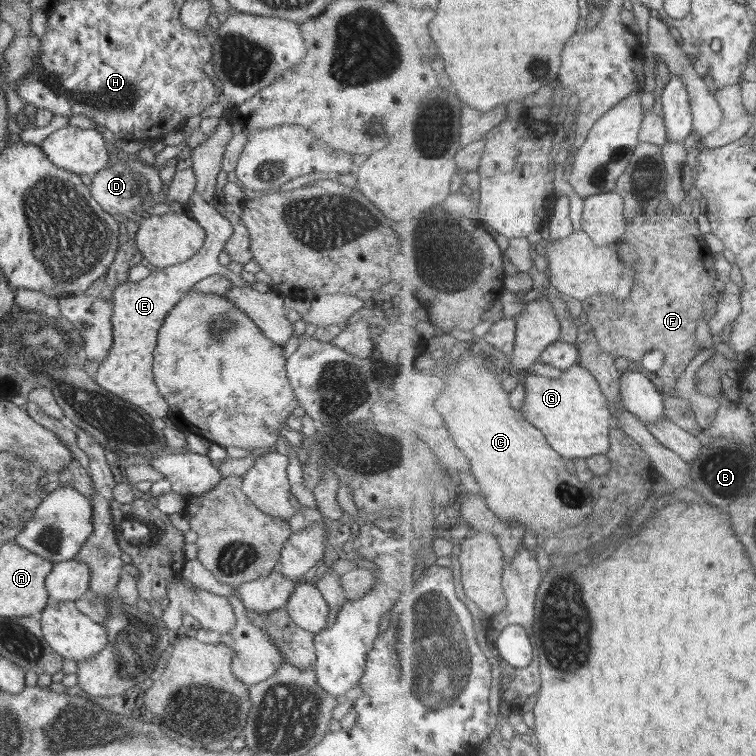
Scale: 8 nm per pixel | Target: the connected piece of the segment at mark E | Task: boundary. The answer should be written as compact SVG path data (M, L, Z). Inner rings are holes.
M227 115L220 117L218 128L212 136L199 147L189 149L193 160L193 171L198 180L196 190L192 193L190 215L205 230L205 239L200 250L186 262L174 266L164 267L159 271L151 272L146 278L139 281L127 281L115 286L112 293L113 345L107 357L99 364L98 373L94 378L96 384L122 400L142 408L153 419L162 419L169 412L166 400L160 395L153 376L153 352L157 345L159 328L166 315L182 300L182 297L196 282L203 278L220 274L231 281L232 286L252 287L262 293L270 290L270 285L255 281L250 283L226 266L218 263L218 256L226 241L232 236L232 224L214 205L213 197L221 186L219 179L223 173L223 154L231 137L231 124Z

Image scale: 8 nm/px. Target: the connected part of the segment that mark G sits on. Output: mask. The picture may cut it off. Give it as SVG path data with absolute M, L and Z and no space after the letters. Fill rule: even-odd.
M580 363L567 368L564 378L548 378L536 373L525 376L525 384L527 399L522 406L524 416L548 435L550 443L562 456L573 461L612 451L616 413L594 371Z

